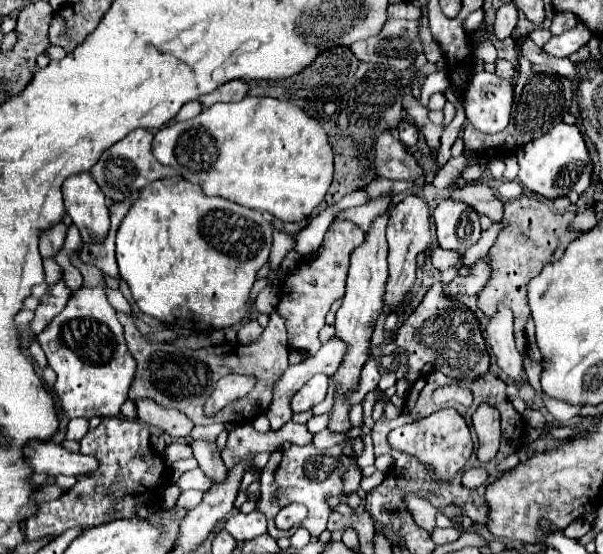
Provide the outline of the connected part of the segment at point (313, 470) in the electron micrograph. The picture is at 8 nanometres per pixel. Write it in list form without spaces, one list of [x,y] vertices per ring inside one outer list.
[[[304,444],[304,446],[290,446],[288,450],[276,450],[270,454],[270,460],[266,468],[262,468],[260,474],[260,500],[258,500],[258,510],[266,514],[268,520],[268,534],[272,538],[291,537],[296,531],[296,527],[290,532],[278,530],[274,526],[274,520],[270,522],[270,514],[278,514],[282,504],[290,502],[300,502],[308,508],[308,516],[302,522],[302,526],[310,532],[310,536],[320,536],[322,530],[326,530],[326,520],[330,516],[330,506],[324,502],[326,494],[332,496],[342,496],[342,472],[350,464],[350,460],[342,454],[342,446],[332,446],[326,450],[316,448],[314,444]]]

